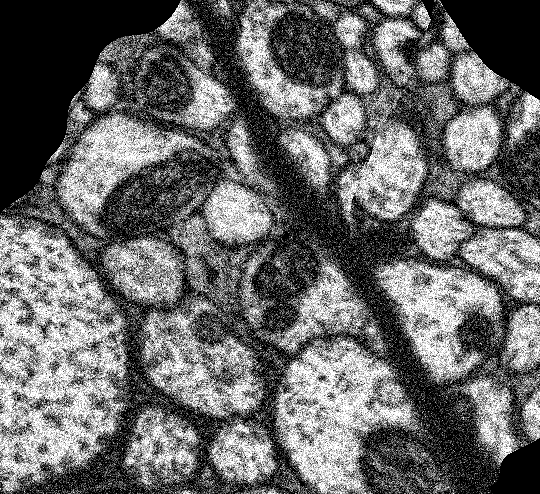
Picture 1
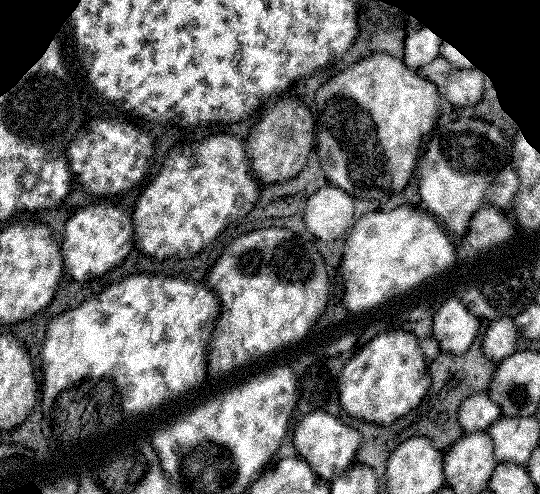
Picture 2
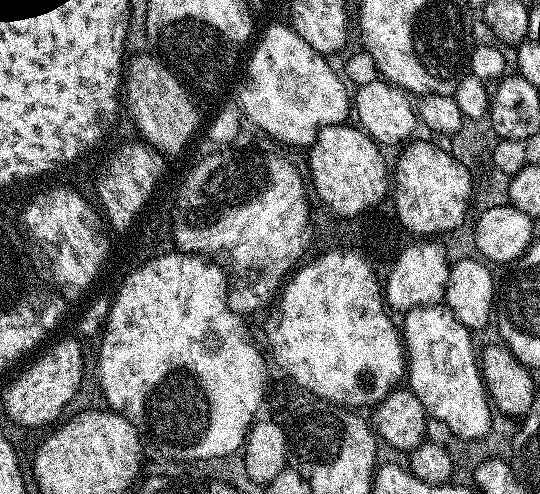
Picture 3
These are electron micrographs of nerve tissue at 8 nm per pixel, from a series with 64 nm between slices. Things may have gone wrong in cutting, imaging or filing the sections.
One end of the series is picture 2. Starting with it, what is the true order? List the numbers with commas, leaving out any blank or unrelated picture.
2, 1, 3

